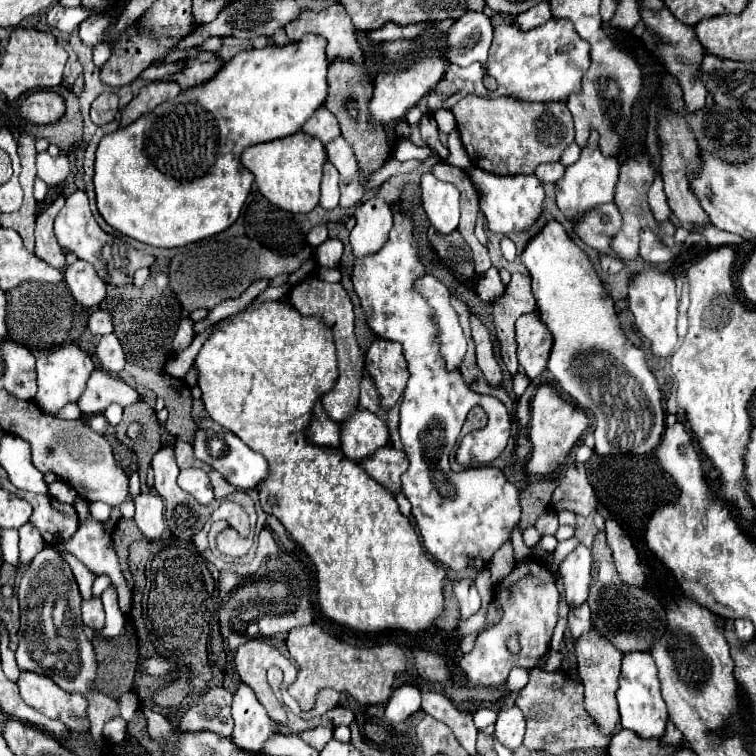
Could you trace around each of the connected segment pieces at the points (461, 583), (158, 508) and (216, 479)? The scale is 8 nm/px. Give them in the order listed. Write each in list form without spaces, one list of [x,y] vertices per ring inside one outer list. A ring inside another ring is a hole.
[[[472,578],[454,580],[454,596],[458,598],[462,618],[472,616],[481,607],[481,598]]]
[[[148,492],[148,494],[140,494],[134,500],[136,504],[136,512],[138,512],[138,528],[140,532],[148,538],[148,540],[158,540],[166,528],[164,524],[164,502]]]
[[[208,474],[208,476],[210,476],[210,482],[212,482],[216,498],[224,498],[224,496],[228,496],[228,494],[234,492],[234,488],[222,478],[222,474]]]

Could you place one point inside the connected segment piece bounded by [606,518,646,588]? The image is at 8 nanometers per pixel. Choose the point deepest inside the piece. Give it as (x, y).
(625, 557)

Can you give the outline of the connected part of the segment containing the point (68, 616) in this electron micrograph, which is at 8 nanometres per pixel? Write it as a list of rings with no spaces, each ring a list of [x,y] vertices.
[[[44,548],[42,552],[38,552],[32,564],[22,574],[18,586],[18,602],[20,602],[20,632],[16,650],[18,668],[48,676],[64,692],[78,692],[80,696],[86,696],[88,700],[86,718],[92,724],[90,732],[96,746],[102,746],[105,740],[102,726],[110,718],[118,716],[118,704],[114,698],[94,688],[98,662],[96,662],[96,650],[82,630],[80,620],[82,598],[78,592],[78,584],[74,580],[70,566],[54,548]]]

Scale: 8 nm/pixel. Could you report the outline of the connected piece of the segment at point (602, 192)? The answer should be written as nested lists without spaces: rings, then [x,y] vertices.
[[[591,130],[588,146],[582,148],[580,160],[566,168],[566,176],[556,182],[556,202],[564,216],[576,224],[584,212],[590,208],[598,208],[598,204],[606,204],[614,200],[614,190],[618,184],[618,162],[614,158],[606,158],[598,146],[599,135]]]

